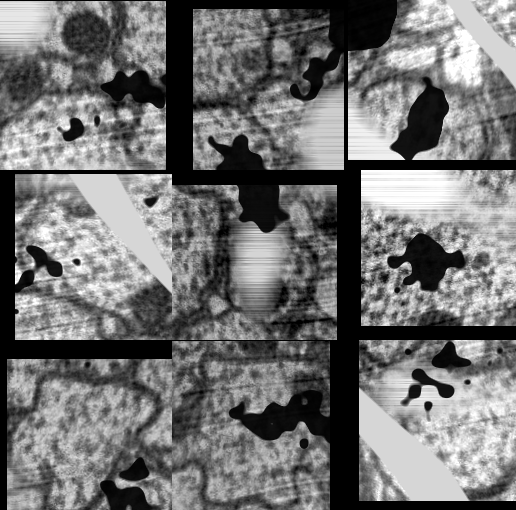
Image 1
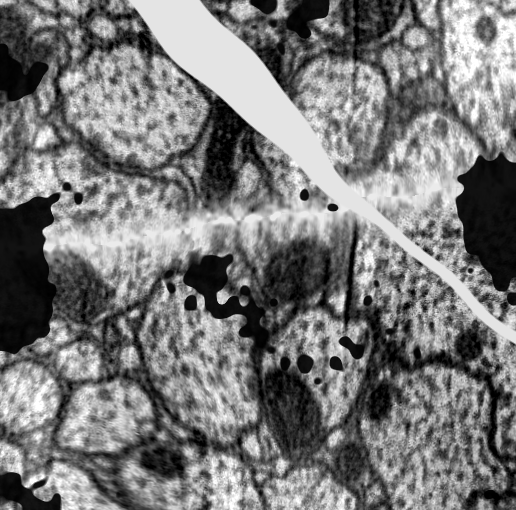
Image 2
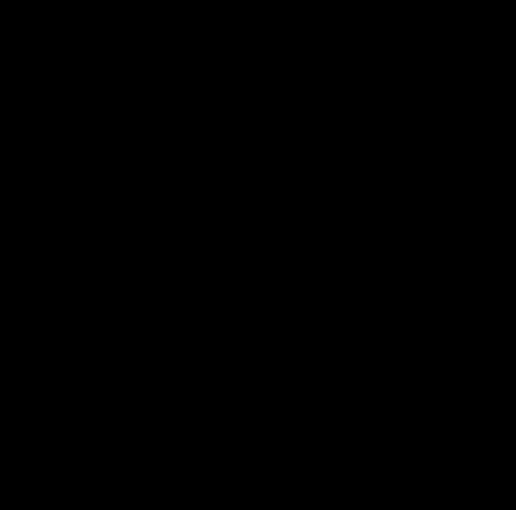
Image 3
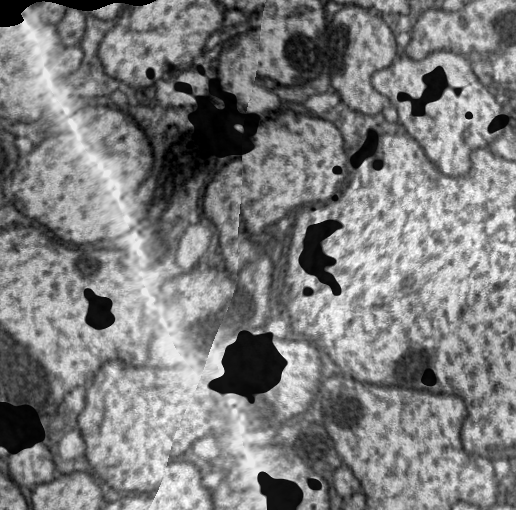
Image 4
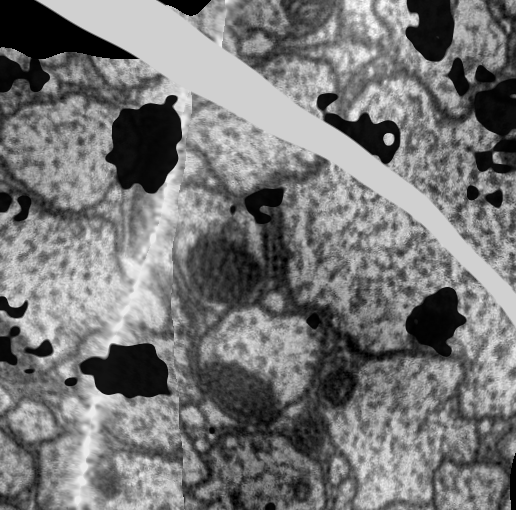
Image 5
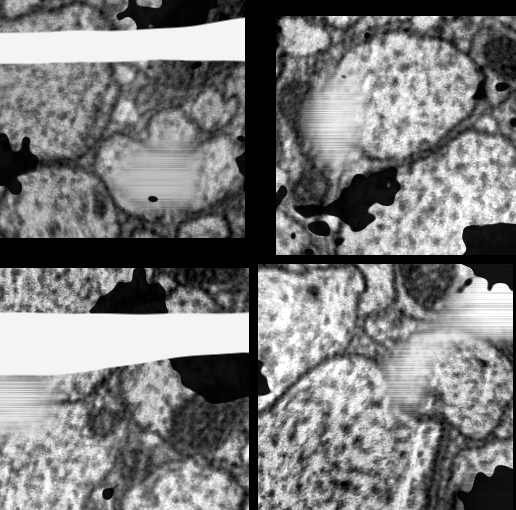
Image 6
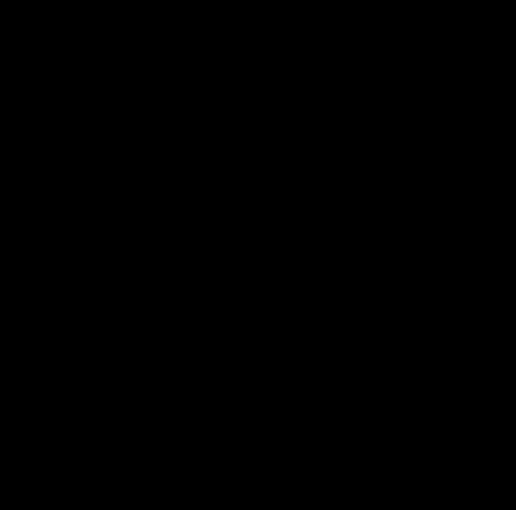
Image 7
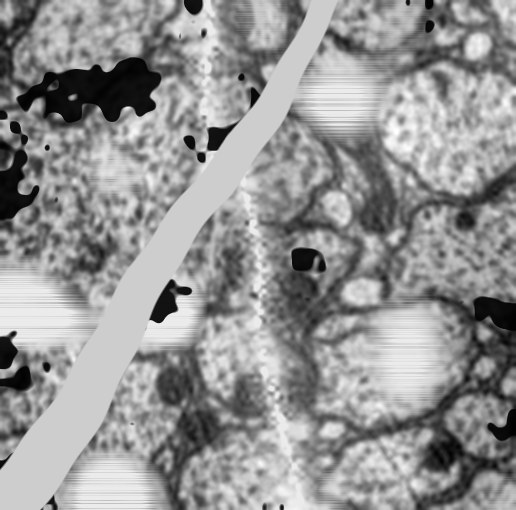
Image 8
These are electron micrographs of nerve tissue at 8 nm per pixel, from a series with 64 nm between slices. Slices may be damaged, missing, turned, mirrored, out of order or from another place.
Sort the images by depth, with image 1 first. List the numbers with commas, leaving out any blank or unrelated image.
1, 4, 8, 5, 6, 2

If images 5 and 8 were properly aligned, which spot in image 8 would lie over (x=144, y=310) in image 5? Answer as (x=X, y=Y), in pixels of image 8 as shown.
(x=363, y=293)

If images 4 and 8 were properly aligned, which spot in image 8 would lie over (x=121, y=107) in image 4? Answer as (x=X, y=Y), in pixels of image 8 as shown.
(x=403, y=69)

